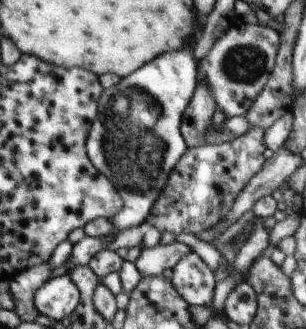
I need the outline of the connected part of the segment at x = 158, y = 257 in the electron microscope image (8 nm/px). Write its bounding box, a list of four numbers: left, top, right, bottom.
[135,243,192,276]

